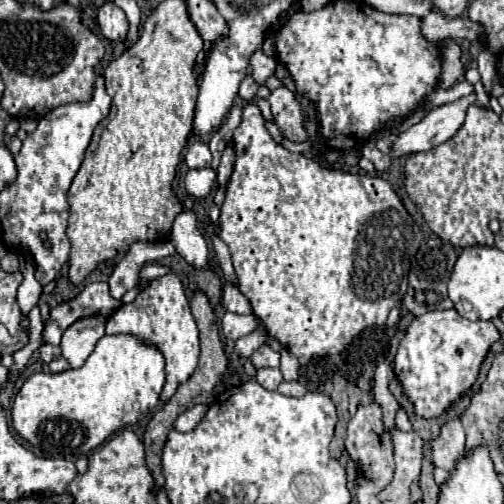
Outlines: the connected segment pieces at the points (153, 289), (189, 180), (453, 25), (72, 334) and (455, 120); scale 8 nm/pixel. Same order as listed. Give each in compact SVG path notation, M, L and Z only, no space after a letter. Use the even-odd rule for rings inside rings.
M167 273L163 277L153 279L147 289L143 289L137 299L129 305L121 305L113 315L107 319L107 335L121 335L130 333L139 335L146 344L155 345L165 357L165 389L161 391L161 401L165 403L179 383L187 381L199 363L199 331L195 319L191 315L189 299L185 297L183 285L177 275Z
M209 167L187 171L185 175L185 187L187 191L191 191L193 197L209 195L209 191L213 189L213 181L215 181L215 171Z
M437 11L423 17L421 31L433 43L441 43L443 39L469 39L469 41L483 39L483 25L481 23L469 19L467 15L451 19L451 17L445 17L443 13L437 13Z
M85 317L81 321L75 321L61 339L61 351L63 357L69 361L73 369L81 367L87 357L93 353L97 341L105 337L105 317Z
M467 95L453 103L433 109L421 123L413 125L409 131L397 137L391 149L391 157L395 159L411 153L423 153L449 141L465 123L467 109L473 103L475 103L475 95Z

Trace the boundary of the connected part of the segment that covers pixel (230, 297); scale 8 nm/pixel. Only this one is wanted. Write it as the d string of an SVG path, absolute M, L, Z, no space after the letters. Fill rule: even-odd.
M225 285L223 287L223 301L221 303L231 313L237 313L237 315L253 315L249 301L245 299L245 295L235 285Z

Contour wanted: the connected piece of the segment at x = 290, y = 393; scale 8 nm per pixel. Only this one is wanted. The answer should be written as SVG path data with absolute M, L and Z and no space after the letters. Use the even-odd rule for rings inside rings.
M283 381L279 385L279 393L287 397L303 397L307 393L307 387L303 387L299 381Z

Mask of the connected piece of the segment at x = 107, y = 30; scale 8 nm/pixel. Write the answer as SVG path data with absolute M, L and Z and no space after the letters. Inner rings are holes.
M103 3L97 13L97 23L109 41L123 41L127 37L127 17L123 9L119 9L115 3Z

